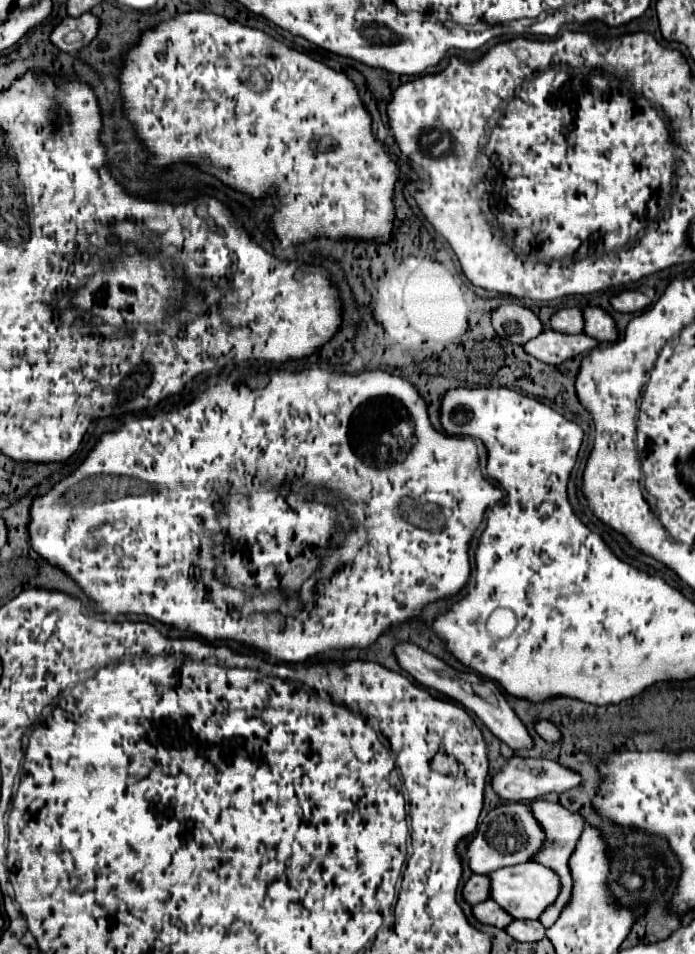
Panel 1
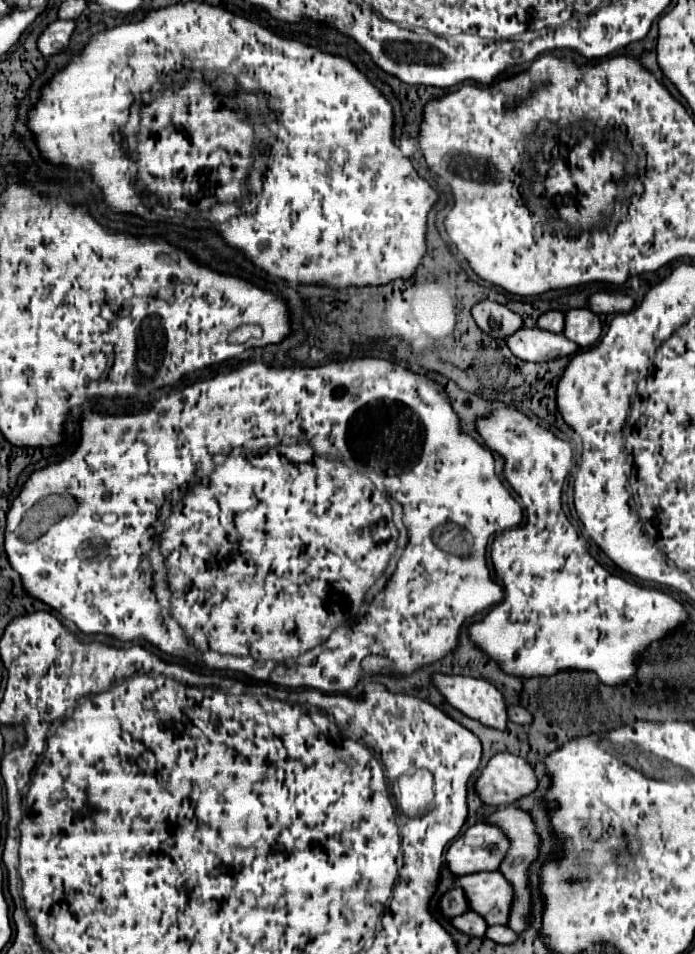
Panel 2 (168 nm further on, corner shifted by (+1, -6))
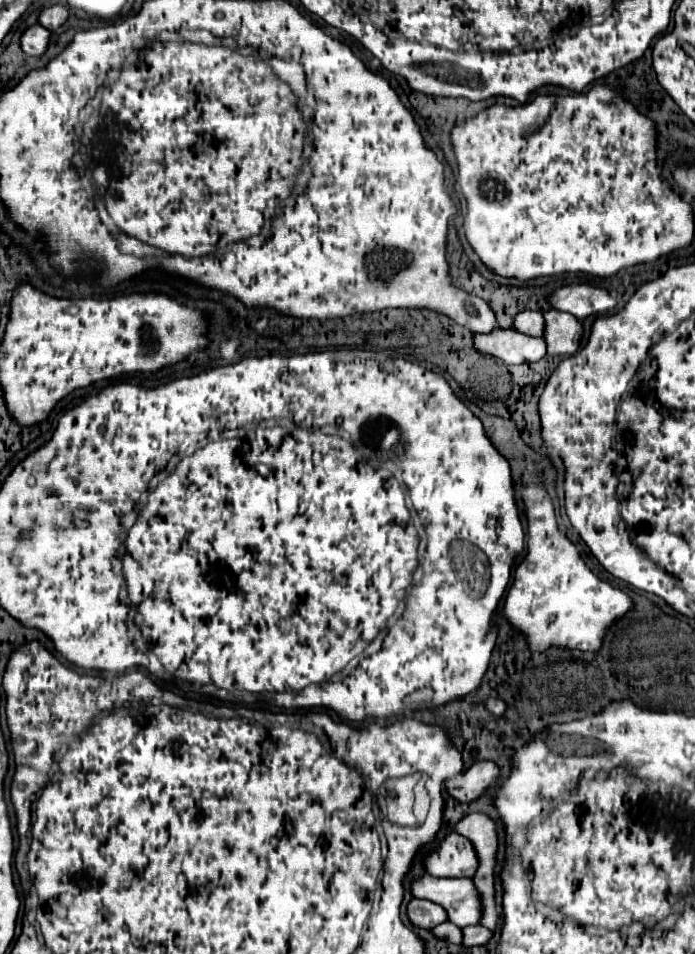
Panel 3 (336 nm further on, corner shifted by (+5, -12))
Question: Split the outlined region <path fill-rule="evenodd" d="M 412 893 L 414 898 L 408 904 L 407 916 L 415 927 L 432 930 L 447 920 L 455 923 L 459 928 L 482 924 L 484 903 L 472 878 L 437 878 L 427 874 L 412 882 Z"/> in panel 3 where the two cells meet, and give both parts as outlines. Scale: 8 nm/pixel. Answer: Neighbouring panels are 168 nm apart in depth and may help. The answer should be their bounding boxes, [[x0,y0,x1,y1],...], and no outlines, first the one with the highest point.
[[412,875,483,928],[407,898,448,930]]

